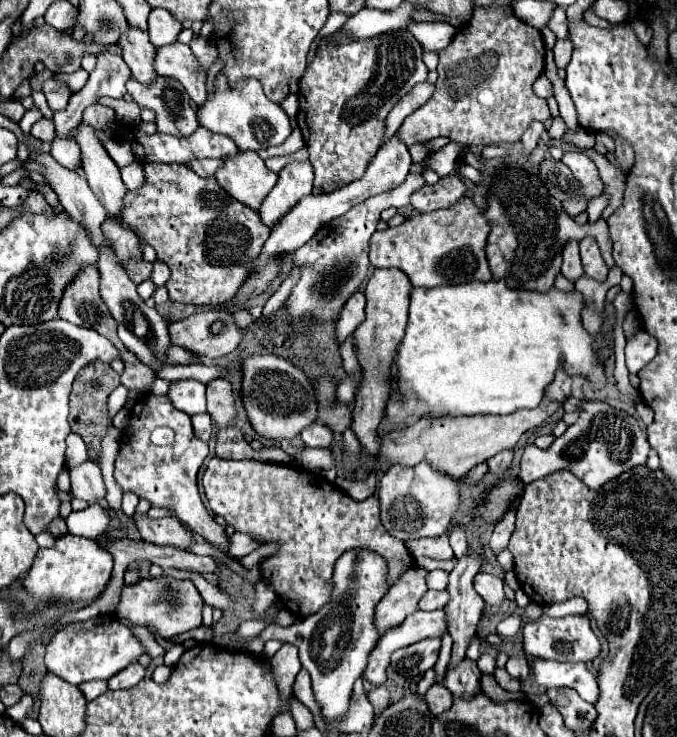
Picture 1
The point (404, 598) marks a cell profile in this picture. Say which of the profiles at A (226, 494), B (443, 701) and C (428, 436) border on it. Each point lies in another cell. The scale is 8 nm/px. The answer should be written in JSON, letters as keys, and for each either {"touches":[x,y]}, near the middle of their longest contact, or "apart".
{"A":{"touches":[401,576]},"B":"apart","C":"apart"}

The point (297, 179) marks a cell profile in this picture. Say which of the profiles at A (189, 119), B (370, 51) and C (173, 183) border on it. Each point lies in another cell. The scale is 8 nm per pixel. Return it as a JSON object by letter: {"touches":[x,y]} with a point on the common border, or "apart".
{"A":"apart","B":{"touches":[313,172]},"C":{"touches":[262,221]}}

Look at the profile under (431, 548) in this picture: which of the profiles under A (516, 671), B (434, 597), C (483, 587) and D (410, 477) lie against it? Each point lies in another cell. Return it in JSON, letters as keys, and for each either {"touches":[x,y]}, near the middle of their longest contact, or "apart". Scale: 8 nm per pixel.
{"A":"apart","B":"apart","C":"apart","D":{"touches":[426,537]}}

